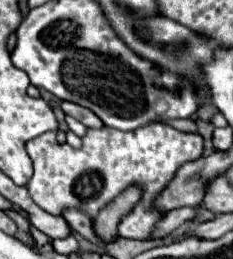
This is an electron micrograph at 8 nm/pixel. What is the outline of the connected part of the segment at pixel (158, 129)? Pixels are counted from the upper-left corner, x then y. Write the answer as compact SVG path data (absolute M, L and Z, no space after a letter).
M154 122L140 126L138 130L120 131L108 126L102 130L88 130L82 138L82 148L74 150L68 144L60 144L54 132L46 132L26 144L28 156L34 162L34 176L28 182L30 198L44 210L62 214L66 208L76 208L94 218L102 206L114 202L126 188L138 186L142 198L128 212L120 224L118 234L124 238L150 240L150 230L158 224L166 212L154 206L154 198L168 186L178 168L186 162L202 156L202 136L180 132L170 124Z

